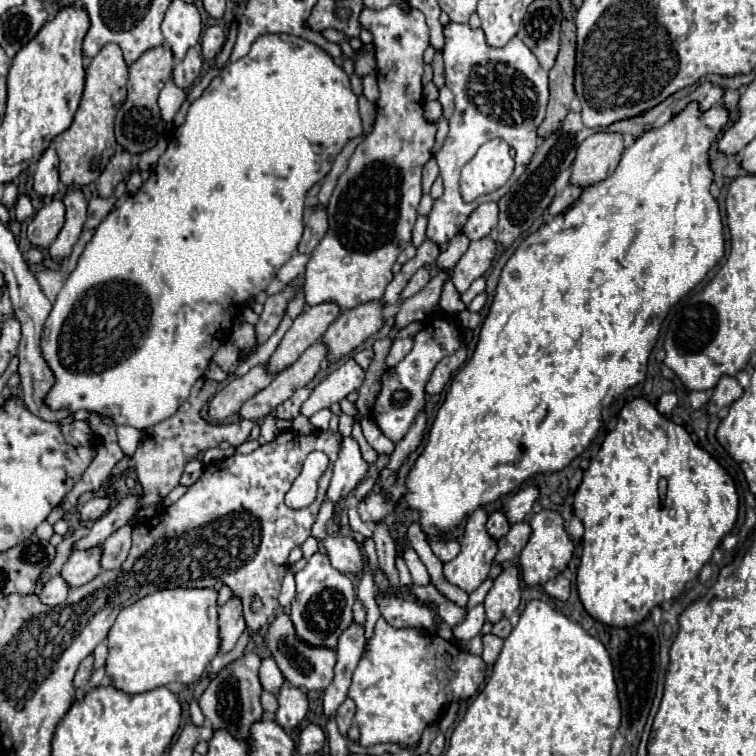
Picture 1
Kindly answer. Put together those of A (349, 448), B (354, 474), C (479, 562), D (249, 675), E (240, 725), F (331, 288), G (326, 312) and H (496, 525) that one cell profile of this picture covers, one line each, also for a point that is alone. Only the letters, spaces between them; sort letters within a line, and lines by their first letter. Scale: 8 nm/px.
A B
C
D E
F
G
H

